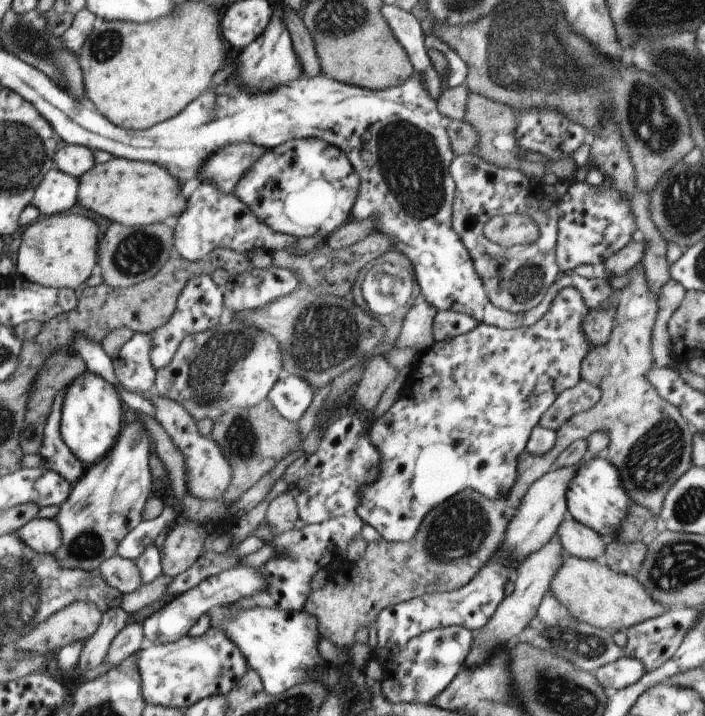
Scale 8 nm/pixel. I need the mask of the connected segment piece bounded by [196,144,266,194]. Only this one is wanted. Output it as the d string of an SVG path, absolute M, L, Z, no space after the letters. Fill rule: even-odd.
M231 144L223 147L209 160L206 160L204 168L200 170L200 174L196 178L200 184L204 180L210 180L212 184L216 184L216 188L220 189L220 192L232 194L240 176L264 152L266 152L266 148L256 146L256 144Z

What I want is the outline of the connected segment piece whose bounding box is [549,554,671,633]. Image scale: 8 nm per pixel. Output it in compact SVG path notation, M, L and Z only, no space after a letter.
M565 554L562 566L550 583L550 592L575 616L576 620L606 630L626 632L640 622L662 616L671 609L652 598L650 591L637 579L614 572L603 561L584 560Z

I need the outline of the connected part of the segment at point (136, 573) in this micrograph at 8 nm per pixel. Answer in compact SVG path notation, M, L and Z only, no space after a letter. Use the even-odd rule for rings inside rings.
M119 554L103 562L97 572L123 595L130 594L142 586L140 568L136 566L135 561L122 558Z

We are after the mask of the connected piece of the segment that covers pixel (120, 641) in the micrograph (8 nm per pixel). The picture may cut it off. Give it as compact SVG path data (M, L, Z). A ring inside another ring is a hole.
M127 624L110 644L110 650L106 654L105 664L108 669L118 666L125 658L136 654L146 644L144 628L142 624Z

